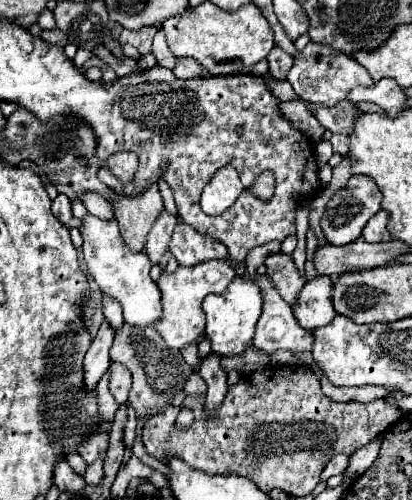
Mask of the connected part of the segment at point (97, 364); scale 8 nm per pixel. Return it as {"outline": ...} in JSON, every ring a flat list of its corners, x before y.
{"outline":[[103,321,97,337,91,341,91,347,83,361,83,387,87,391,95,391,99,379,109,367,109,347,113,343,113,331,107,321]]}

